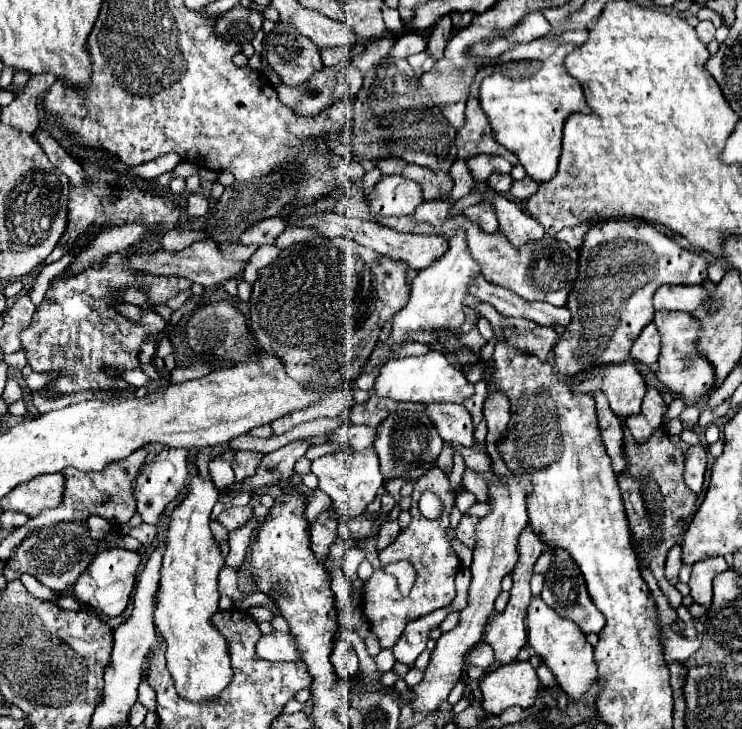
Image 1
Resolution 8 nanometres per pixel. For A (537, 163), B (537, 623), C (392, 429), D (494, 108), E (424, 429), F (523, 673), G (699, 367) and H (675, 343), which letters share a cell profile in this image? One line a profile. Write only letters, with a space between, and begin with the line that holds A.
A D
B
C E
F
G H

